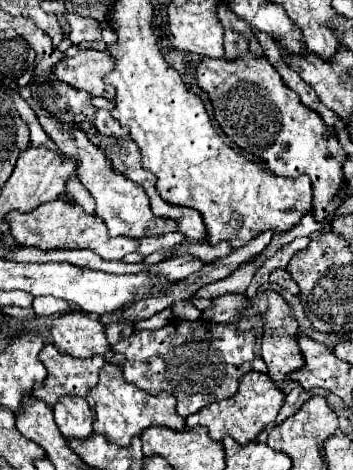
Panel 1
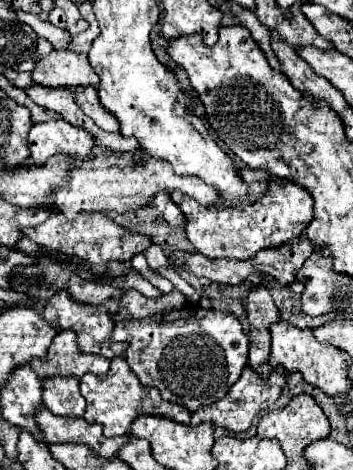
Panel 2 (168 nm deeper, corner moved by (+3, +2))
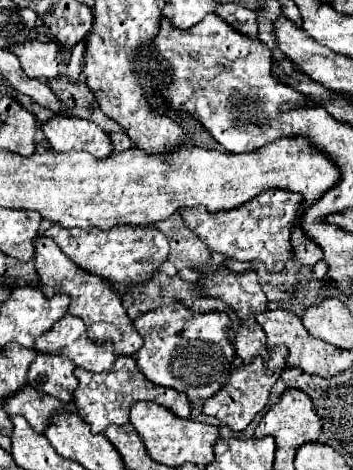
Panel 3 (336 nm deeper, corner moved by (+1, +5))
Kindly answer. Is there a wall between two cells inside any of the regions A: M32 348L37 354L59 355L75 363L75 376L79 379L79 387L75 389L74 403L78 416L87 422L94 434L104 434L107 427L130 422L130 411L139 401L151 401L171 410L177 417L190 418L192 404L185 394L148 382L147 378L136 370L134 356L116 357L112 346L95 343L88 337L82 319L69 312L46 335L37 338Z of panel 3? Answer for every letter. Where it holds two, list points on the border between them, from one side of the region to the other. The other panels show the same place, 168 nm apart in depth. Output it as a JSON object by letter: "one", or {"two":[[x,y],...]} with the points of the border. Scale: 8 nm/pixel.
{"A":{"two":[[116,357],[109,370],[94,372],[79,366],[76,367]]}}

